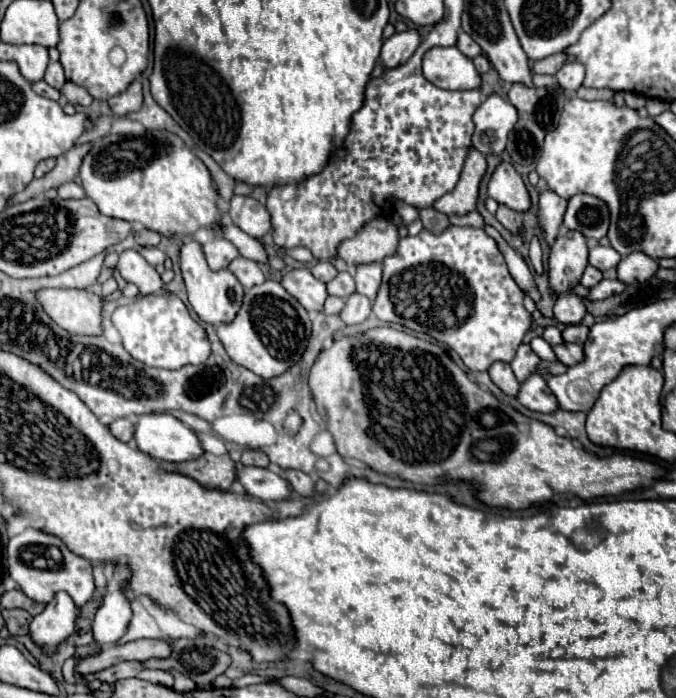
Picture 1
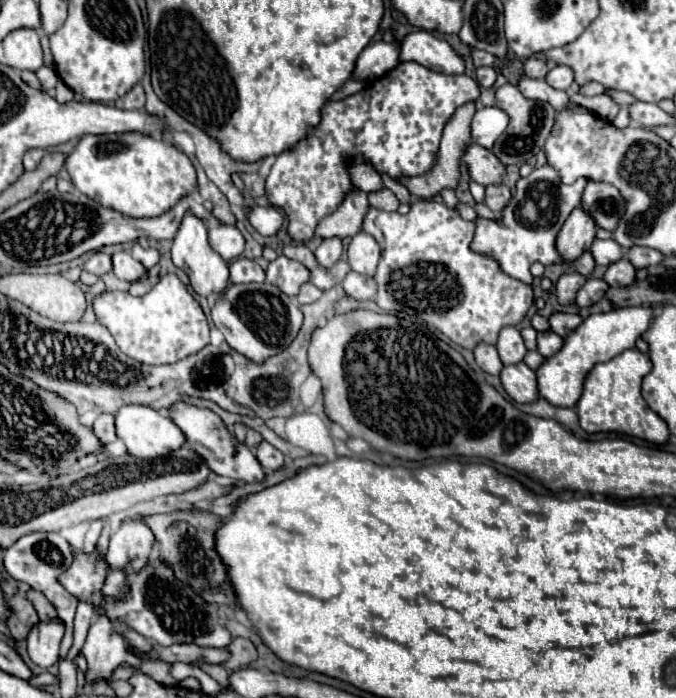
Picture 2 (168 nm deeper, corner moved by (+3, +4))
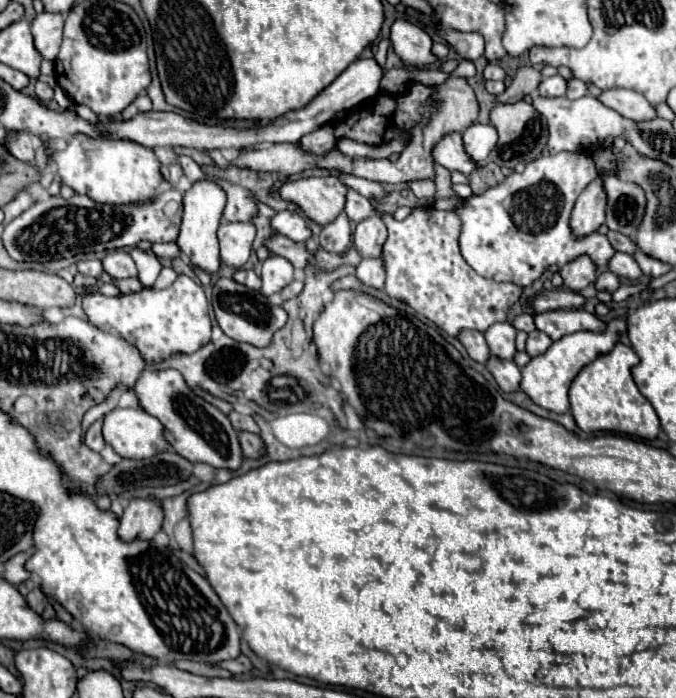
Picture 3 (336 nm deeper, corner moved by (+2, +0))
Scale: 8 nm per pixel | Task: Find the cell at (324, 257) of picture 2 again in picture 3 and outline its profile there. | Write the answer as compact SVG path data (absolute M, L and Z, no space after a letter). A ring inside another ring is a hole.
M340 213L334 221L322 227L320 247L330 253L344 253L352 243L352 231L348 225L348 215Z

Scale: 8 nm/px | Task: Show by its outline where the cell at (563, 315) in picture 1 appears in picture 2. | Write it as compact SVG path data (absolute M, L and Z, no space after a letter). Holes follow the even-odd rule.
M565 273L555 283L555 297L561 305L575 305L575 295L587 279L579 273Z

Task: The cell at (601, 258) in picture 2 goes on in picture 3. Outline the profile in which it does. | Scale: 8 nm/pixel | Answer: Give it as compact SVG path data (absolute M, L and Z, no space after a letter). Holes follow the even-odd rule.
M616 253L614 259L610 259L608 267L618 277L626 277L626 279L638 279L638 277L642 277L642 271L640 271L638 263L628 253Z

